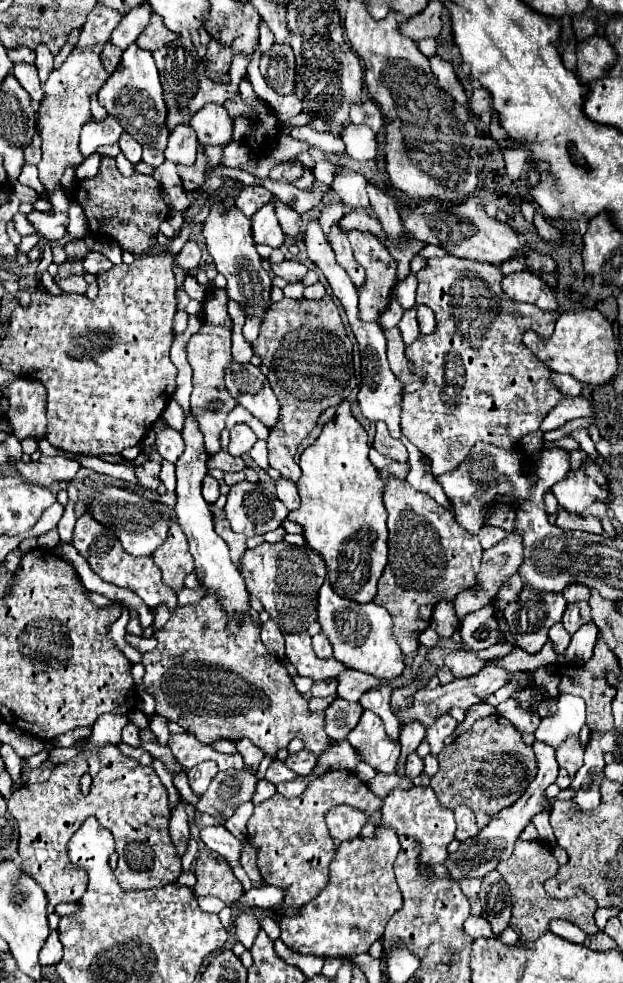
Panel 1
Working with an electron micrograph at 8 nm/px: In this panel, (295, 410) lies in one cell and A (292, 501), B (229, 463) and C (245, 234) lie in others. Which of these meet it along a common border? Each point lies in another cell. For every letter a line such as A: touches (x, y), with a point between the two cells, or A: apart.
A: touches (289, 480)
B: apart
C: touches (266, 312)

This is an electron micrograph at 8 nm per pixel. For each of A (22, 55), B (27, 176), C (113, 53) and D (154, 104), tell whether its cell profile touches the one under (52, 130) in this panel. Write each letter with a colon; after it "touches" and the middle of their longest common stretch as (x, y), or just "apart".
A: apart
B: touches (38, 178)
C: touches (102, 62)
D: touches (103, 85)

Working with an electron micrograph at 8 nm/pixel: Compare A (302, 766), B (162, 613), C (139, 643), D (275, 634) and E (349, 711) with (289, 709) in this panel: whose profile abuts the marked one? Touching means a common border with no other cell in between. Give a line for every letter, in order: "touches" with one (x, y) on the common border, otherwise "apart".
A: touches (311, 751)
B: touches (165, 623)
C: touches (154, 648)
D: touches (267, 649)
E: touches (324, 727)

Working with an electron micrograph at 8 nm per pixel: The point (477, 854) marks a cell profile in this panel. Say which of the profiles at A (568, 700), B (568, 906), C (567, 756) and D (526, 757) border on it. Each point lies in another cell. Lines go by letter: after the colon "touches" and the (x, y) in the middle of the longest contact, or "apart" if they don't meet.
A: touches (546, 743)
B: touches (511, 853)
C: touches (556, 758)
D: touches (522, 794)

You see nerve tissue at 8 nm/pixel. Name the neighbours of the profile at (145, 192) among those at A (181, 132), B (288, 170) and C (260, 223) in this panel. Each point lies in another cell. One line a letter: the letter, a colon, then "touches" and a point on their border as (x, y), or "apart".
A: apart
B: apart
C: apart

